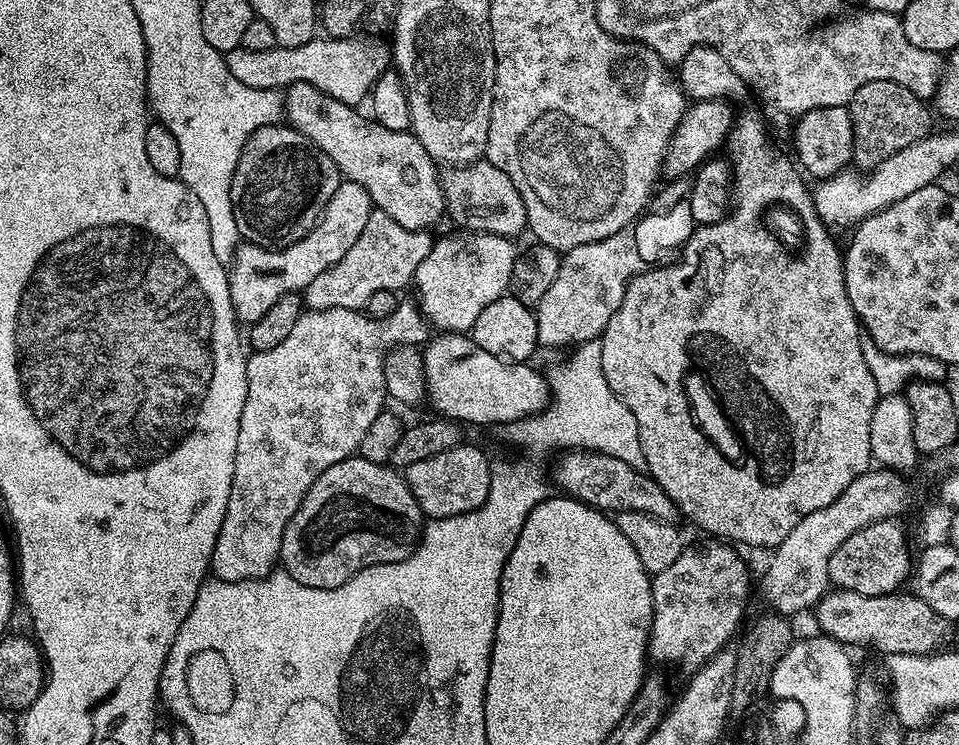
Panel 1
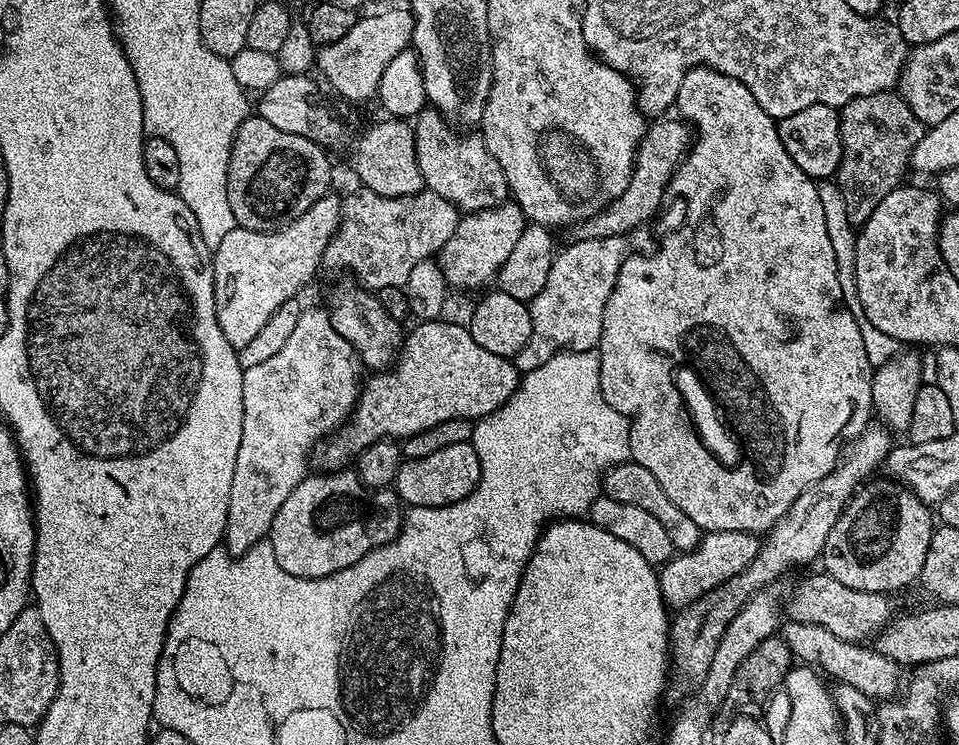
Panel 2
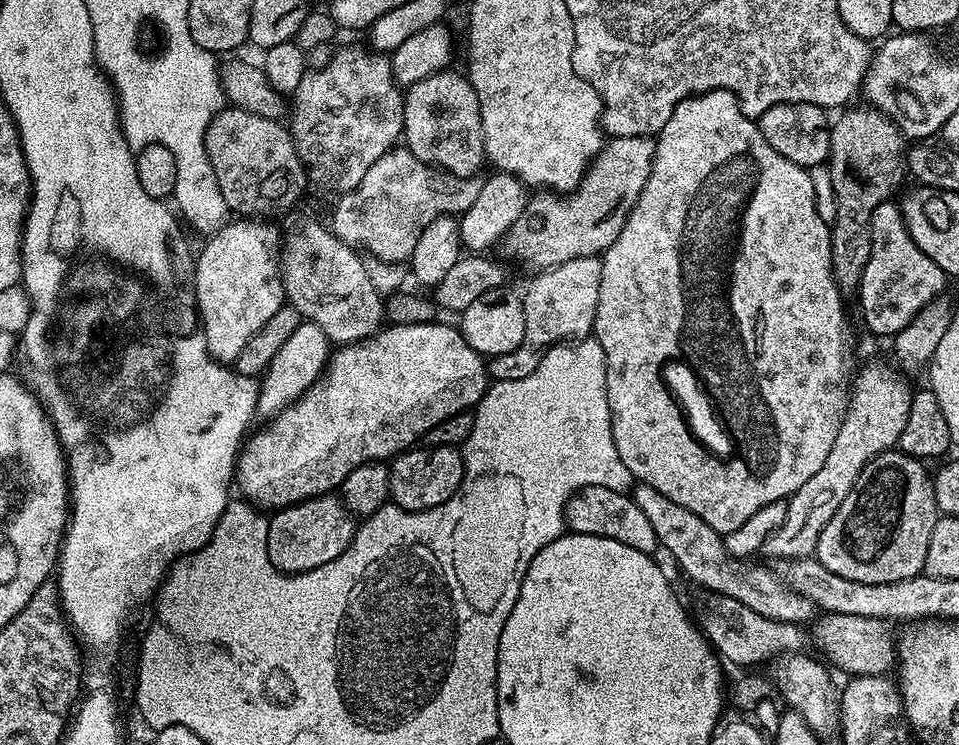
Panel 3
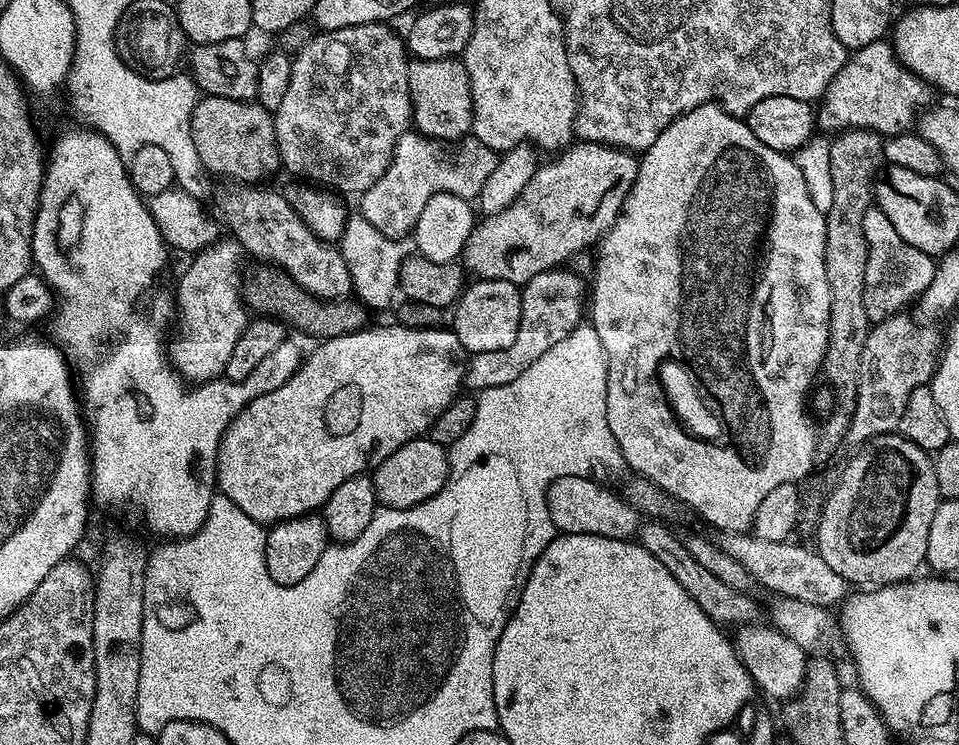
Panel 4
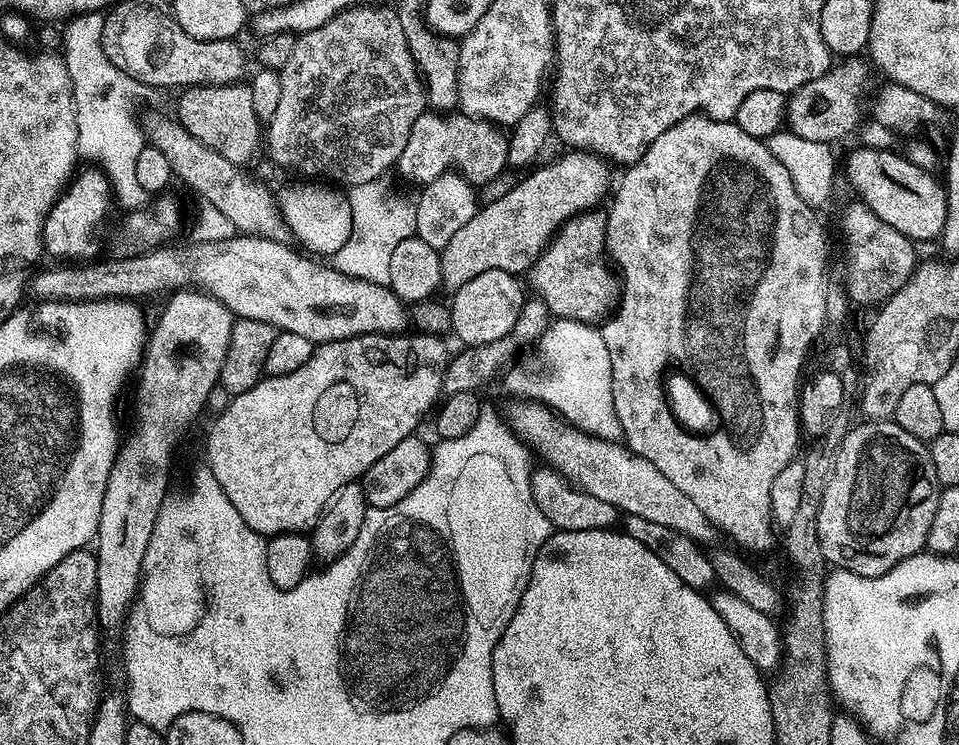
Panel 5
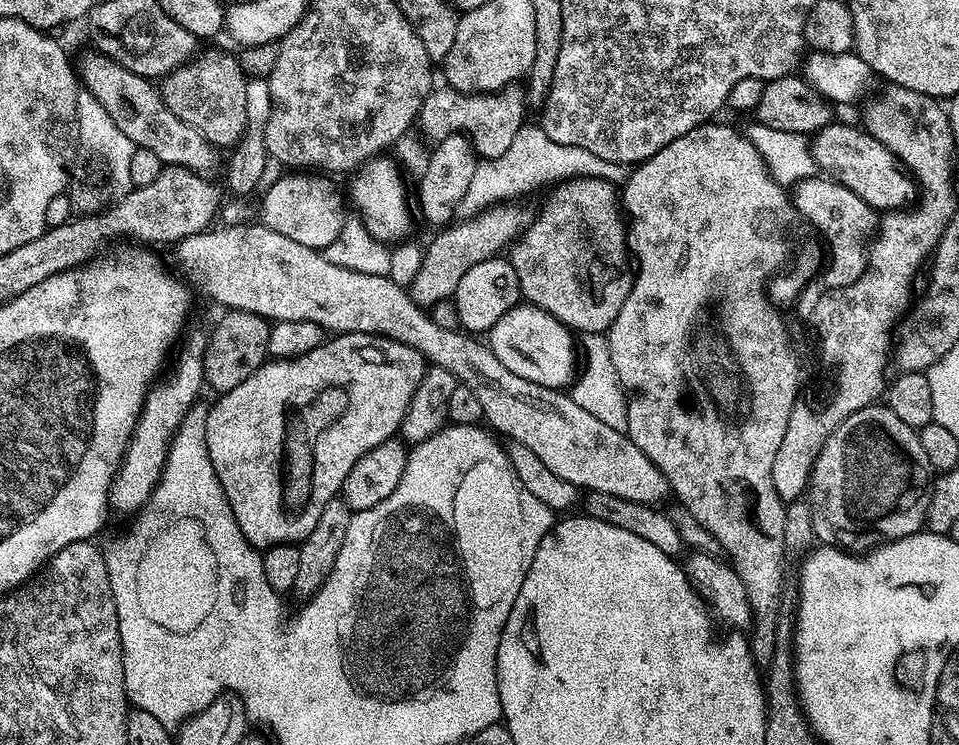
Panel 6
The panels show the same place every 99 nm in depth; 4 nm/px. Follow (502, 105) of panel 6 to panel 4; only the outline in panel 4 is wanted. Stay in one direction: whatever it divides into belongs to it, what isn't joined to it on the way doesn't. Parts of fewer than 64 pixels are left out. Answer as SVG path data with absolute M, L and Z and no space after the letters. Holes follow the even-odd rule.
M415 130L404 132L394 146L392 161L386 166L382 178L378 178L378 182L359 197L359 215L364 216L366 222L370 222L370 226L377 228L384 236L404 238L407 232L409 235L415 229L418 214L426 210L426 202L430 202L434 194L443 190L465 198L479 197L483 183L494 171L498 153L477 139L468 138L459 145L460 152L453 156L444 152L436 164L440 148L441 141L430 140Z

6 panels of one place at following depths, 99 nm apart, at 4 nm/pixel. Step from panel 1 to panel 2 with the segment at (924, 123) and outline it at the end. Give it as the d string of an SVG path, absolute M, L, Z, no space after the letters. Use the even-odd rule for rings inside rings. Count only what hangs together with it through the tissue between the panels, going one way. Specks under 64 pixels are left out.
M885 90L866 94L846 102L839 109L840 137L842 138L842 158L834 177L835 184L840 188L843 203L846 205L846 218L853 226L863 226L874 214L878 202L886 198L895 188L901 187L904 171L909 171L914 146L924 136L925 125L910 110L910 106L895 91Z

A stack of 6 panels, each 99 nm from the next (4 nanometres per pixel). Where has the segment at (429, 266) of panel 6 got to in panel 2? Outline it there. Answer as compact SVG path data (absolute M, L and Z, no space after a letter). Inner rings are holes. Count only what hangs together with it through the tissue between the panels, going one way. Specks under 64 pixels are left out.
M680 118L668 119L661 119L659 122L653 123L656 124L653 128L651 125L647 129L636 151L636 160L632 164L630 182L626 186L626 190L622 190L620 197L612 201L607 208L596 213L589 220L583 221L582 229L584 228L585 237L627 237L628 232L642 227L659 210L660 203L664 200L664 192L666 196L672 183L672 174L690 147L689 125Z

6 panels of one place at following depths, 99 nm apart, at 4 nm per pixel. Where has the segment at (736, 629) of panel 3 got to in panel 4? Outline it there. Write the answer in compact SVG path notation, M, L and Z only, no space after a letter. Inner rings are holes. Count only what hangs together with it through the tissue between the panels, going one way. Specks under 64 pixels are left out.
M664 522L641 523L638 540L646 551L654 554L654 558L658 558L658 562L662 562L662 566L666 566L666 570L670 570L670 574L674 574L674 579L682 585L682 590L686 590L686 594L690 594L690 598L694 598L694 602L698 602L698 606L702 606L704 613L715 624L752 626L759 621L756 619L760 616L760 608L751 600L753 597L747 592L739 592L726 586L726 582L722 582L722 578L714 578L714 574L710 574L710 570L706 570L706 566L701 566L698 558L694 558L694 554L690 554L687 543L683 539L679 540L664 525Z

